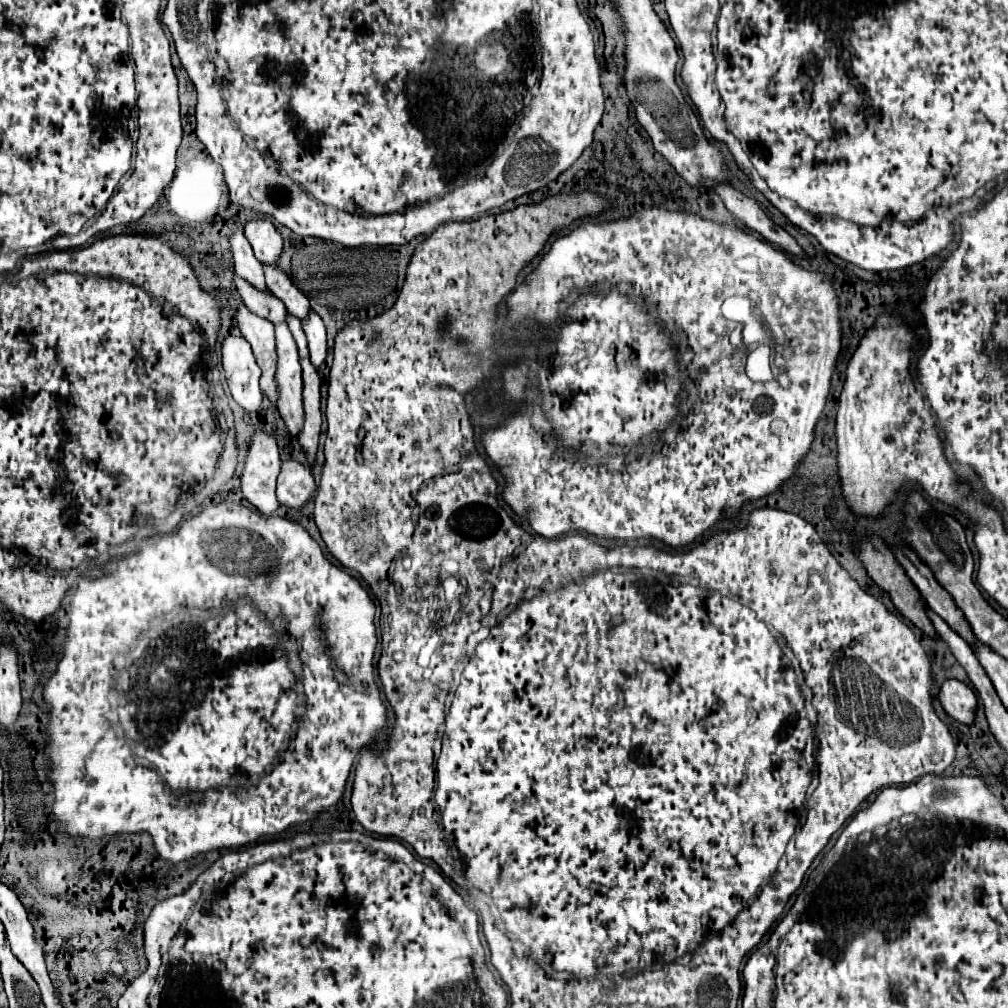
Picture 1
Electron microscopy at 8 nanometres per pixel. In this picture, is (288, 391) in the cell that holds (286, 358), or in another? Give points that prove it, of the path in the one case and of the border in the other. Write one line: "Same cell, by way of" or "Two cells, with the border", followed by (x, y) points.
Same cell, by way of (285, 374)

